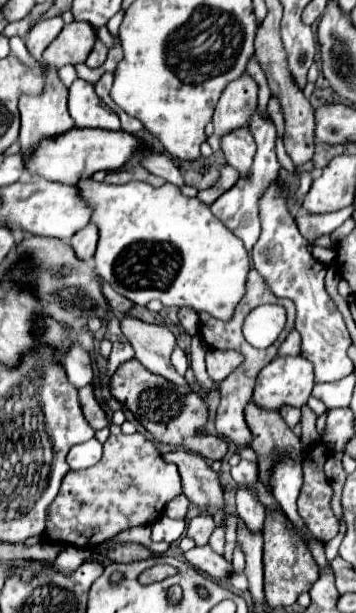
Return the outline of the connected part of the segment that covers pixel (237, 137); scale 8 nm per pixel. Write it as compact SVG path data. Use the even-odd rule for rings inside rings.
M247 128L235 130L233 134L227 134L221 138L221 146L227 158L227 164L233 166L241 178L247 178L251 166L253 166L253 154L255 154L255 142Z

